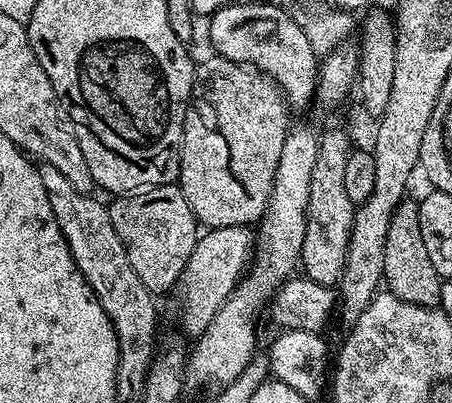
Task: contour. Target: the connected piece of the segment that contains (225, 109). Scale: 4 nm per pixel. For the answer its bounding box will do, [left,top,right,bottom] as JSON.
[178,58,290,229]

